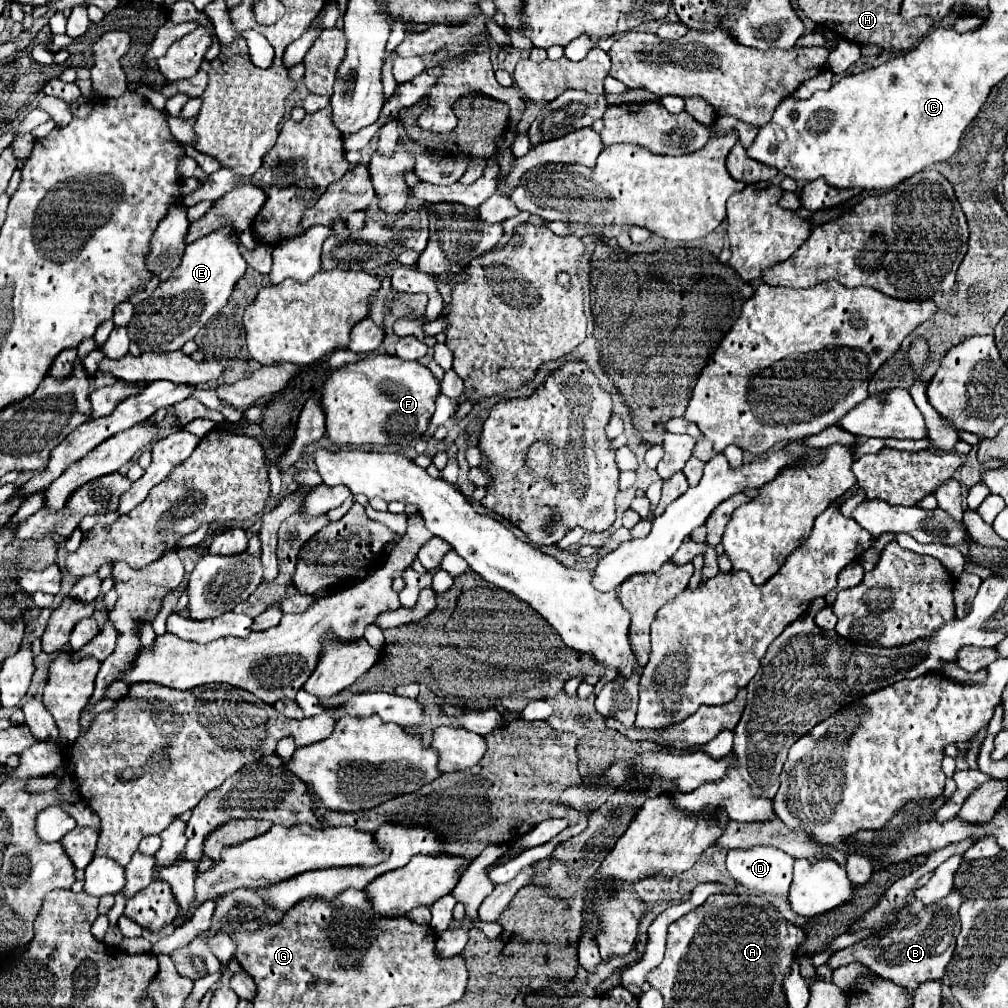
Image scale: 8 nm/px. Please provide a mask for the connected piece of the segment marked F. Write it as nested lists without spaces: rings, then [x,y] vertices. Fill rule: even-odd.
[[[375,356],[365,358],[345,368],[339,368],[329,374],[323,392],[321,404],[327,418],[327,438],[333,444],[411,444],[427,432],[427,424],[435,412],[435,400],[439,396],[439,382],[429,372],[429,368],[419,362],[405,362],[397,356]]]

